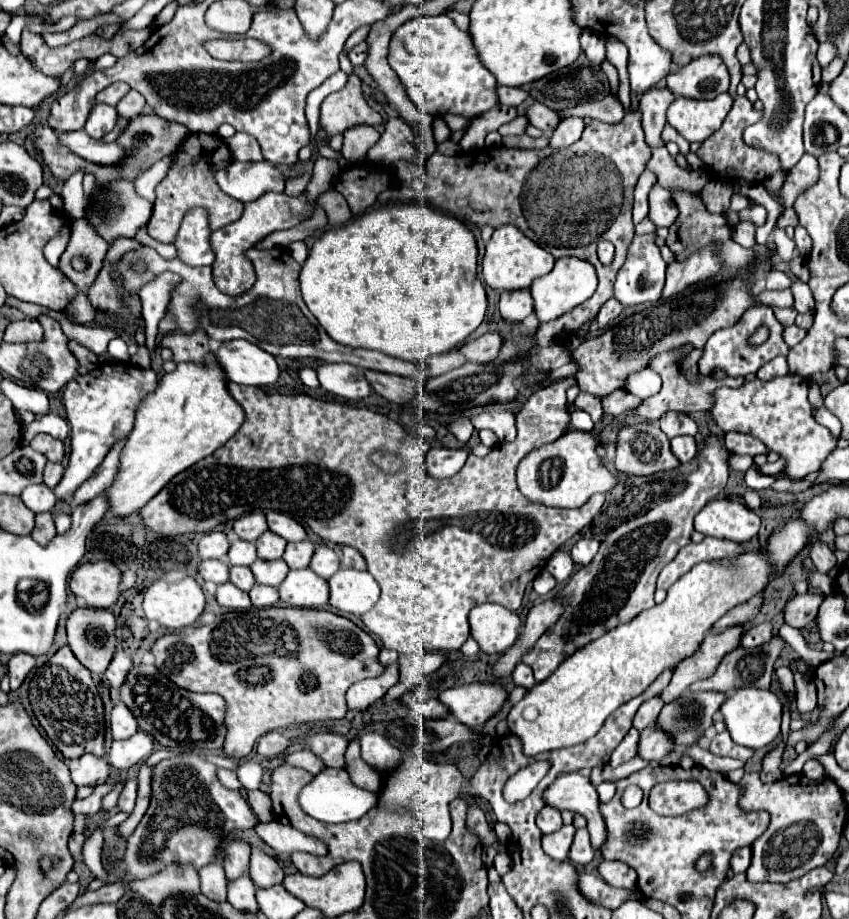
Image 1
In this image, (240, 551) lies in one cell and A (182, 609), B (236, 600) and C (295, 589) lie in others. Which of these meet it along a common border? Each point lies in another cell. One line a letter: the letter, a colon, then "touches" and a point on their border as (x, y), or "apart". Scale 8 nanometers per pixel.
A: apart
B: apart
C: apart

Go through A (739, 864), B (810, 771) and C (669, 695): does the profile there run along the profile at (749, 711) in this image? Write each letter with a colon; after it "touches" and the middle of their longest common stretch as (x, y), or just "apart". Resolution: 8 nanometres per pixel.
A: apart
B: apart
C: apart

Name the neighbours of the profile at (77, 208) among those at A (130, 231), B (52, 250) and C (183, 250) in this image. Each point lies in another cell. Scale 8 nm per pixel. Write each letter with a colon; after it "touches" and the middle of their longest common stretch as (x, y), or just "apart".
A: touches (85, 206)
B: touches (68, 213)
C: apart

